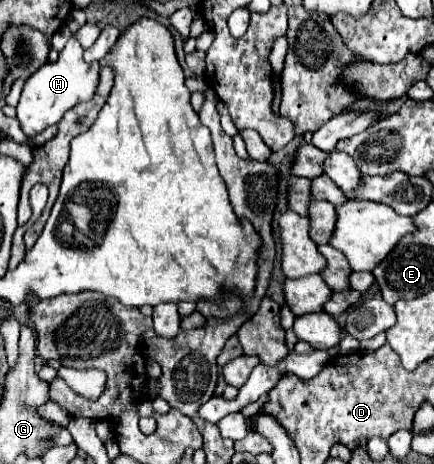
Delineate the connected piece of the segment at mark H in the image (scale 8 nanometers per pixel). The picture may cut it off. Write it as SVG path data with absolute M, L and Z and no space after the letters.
M70 38L60 52L60 58L54 64L44 64L38 72L34 72L22 90L20 102L18 102L18 120L22 124L22 130L26 136L34 136L42 132L50 124L58 124L58 120L74 108L80 102L86 102L94 96L98 88L98 76L100 76L100 64L86 64L84 58L84 48L76 42L76 38Z

